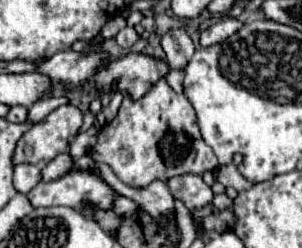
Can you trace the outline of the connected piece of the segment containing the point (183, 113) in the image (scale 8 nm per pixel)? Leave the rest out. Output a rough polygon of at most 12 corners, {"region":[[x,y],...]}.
{"region":[[165,80],[125,96],[89,156],[143,188],[219,164]]}

